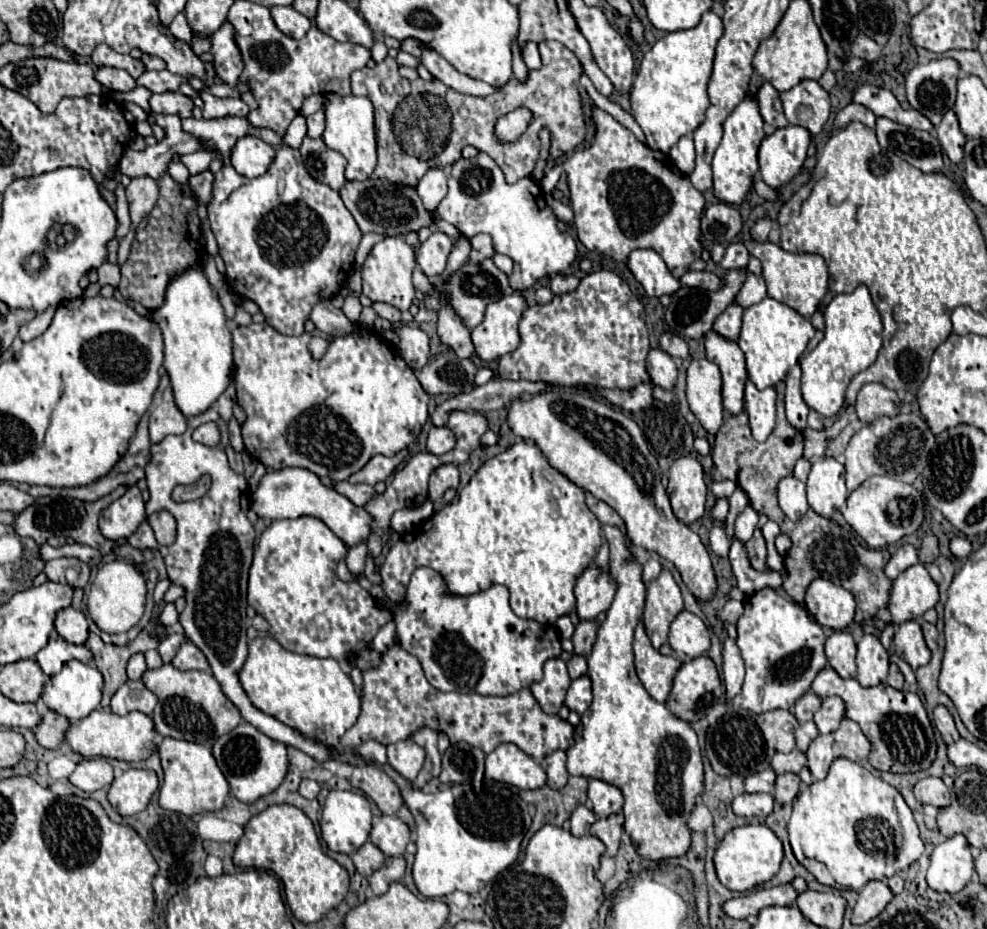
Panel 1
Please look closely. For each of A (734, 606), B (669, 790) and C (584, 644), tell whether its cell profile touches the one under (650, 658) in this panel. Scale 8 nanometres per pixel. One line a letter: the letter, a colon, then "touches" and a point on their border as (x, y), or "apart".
A: apart
B: touches (635, 668)
C: apart

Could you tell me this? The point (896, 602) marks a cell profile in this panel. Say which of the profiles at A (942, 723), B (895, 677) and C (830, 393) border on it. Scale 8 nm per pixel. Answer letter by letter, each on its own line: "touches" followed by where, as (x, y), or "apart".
A: apart
B: apart
C: apart

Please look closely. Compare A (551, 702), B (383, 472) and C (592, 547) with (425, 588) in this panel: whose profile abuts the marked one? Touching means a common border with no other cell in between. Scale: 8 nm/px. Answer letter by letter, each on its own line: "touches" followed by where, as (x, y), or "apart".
A: touches (543, 671)
B: apart
C: touches (469, 595)

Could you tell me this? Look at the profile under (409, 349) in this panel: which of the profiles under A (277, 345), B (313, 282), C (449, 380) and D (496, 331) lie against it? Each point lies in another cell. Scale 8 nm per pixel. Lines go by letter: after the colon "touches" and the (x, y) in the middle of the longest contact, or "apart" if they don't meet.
A: touches (404, 360)
B: apart
C: touches (425, 365)
D: apart

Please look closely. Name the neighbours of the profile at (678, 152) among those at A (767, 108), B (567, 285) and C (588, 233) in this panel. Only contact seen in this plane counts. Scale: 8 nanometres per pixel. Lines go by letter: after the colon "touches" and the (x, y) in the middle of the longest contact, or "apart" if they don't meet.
A: apart
B: apart
C: touches (675, 166)

